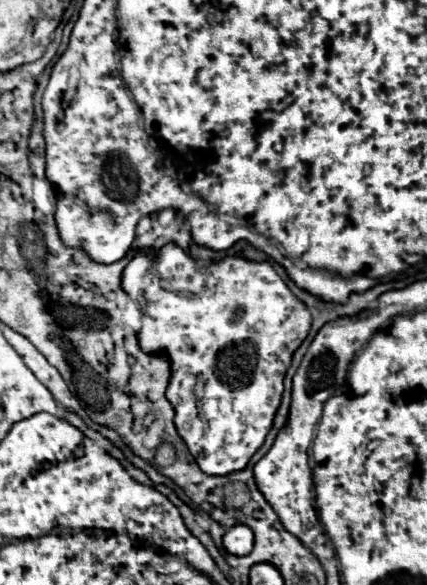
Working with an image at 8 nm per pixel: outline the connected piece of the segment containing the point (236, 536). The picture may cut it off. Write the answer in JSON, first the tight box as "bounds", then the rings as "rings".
{"bounds":[223,524,253,556],"rings":[[[235,524],[235,526],[227,528],[227,532],[223,536],[223,548],[229,554],[235,554],[235,556],[251,554],[251,550],[253,550],[253,532],[243,524]]]}

